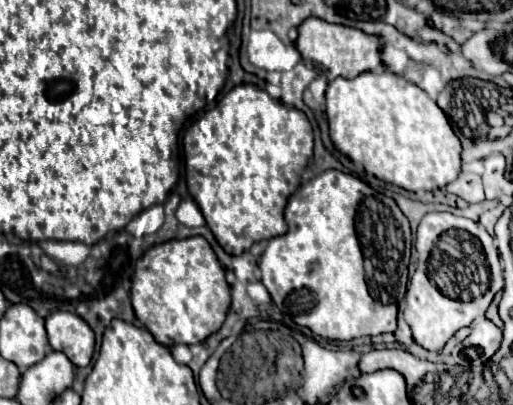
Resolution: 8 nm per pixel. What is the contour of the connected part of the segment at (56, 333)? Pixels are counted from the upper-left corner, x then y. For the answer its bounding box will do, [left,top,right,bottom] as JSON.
[45,312,95,366]

